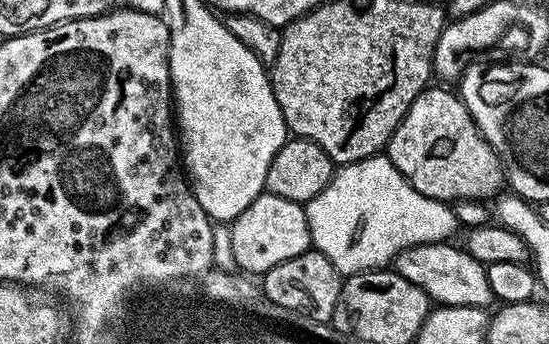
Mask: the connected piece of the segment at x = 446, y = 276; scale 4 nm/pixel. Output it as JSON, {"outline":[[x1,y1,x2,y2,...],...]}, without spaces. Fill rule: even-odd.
{"outline":[[455,243,409,244,396,255,394,271,414,282,418,290,428,295,429,301,449,308,450,306,470,306,471,308,489,307,494,297,488,281,488,269,477,262,463,247,455,248]]}

